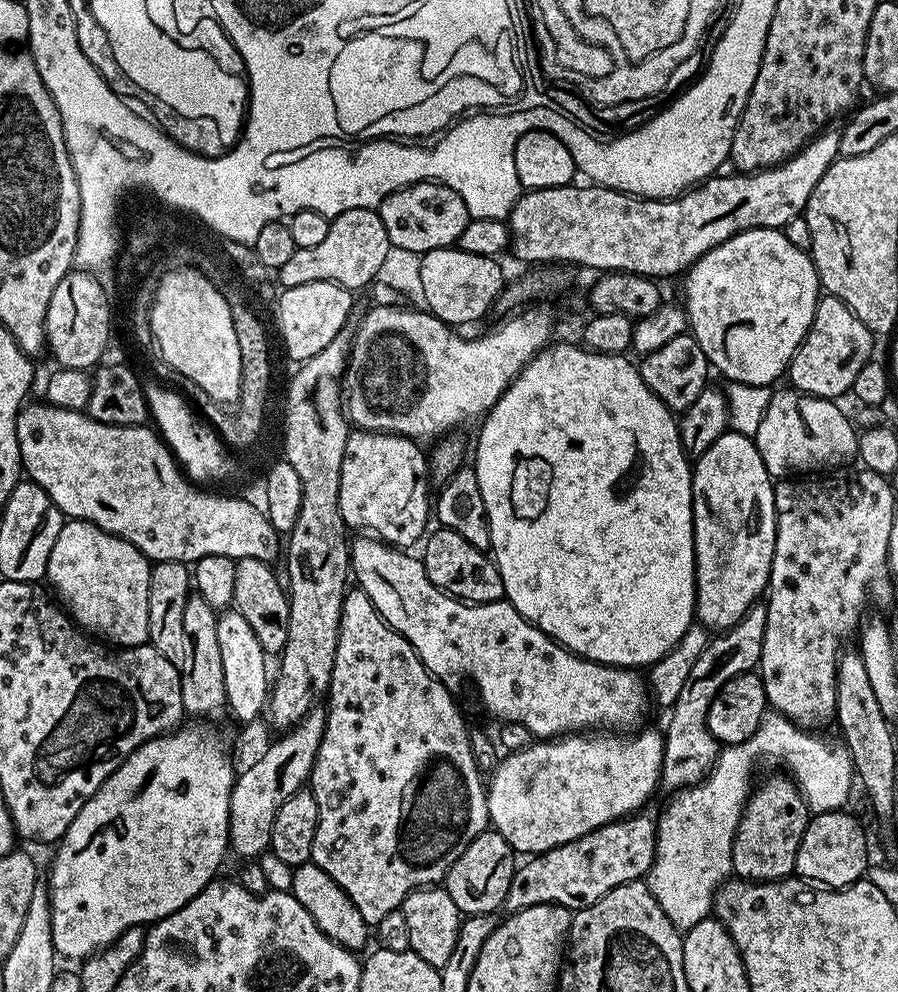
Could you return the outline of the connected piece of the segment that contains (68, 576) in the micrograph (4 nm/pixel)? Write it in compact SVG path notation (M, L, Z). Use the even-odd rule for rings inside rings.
M65 519L62 530L58 530L58 539L54 542L54 550L50 550L50 562L48 563L47 583L52 583L51 591L54 593L55 599L59 601L65 612L72 617L73 621L85 633L91 634L93 637L99 638L101 641L107 642L112 646L122 648L136 648L139 644L149 643L148 639L148 595L150 594L150 574L152 573L152 564L144 553L136 549L133 544L126 542L121 536L110 534L106 530L102 530L96 524L92 524L89 520L73 520Z

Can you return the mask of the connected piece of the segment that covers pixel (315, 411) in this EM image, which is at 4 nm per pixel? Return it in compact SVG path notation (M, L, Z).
M342 331L314 358L303 361L300 368L292 376L292 381L288 384L288 401L284 404L284 452L283 459L287 460L290 466L294 466L294 471L298 474L298 482L302 482L302 506L298 510L298 522L294 522L292 531L286 536L286 556L288 552L288 580L286 576L286 591L288 593L288 605L290 606L290 627L286 630L286 646L278 654L280 660L280 673L275 673L274 679L270 684L270 695L266 705L266 720L273 724L278 730L287 730L300 723L304 715L314 707L317 707L316 700L325 695L328 690L328 683L334 670L334 654L338 650L338 626L342 618L342 602L344 594L350 584L350 532L346 527L342 514L340 513L340 483L342 482L342 458L346 450L346 438L350 431L349 421L346 419L346 413L342 407L342 381L344 379L344 369L348 366L348 354L350 351L350 336L347 331Z

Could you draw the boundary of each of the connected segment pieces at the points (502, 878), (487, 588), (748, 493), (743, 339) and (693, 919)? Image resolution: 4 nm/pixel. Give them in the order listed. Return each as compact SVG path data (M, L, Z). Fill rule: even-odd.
M485 830L466 846L466 850L462 850L458 862L454 862L445 874L442 886L465 917L492 914L497 911L496 907L499 909L503 905L517 867L518 856L512 851L510 842L506 842L500 832Z
M437 527L435 531L422 544L424 569L434 587L469 604L489 604L504 599L502 574L498 574L496 562L488 552L470 546L462 534L454 534L449 528Z
M734 431L724 432L706 454L695 457L692 470L692 537L694 538L694 550L696 551L696 614L695 619L700 620L712 630L723 630L734 626L747 614L753 604L757 603L765 595L772 559L774 558L774 546L776 545L776 503L774 502L774 477L767 472L763 465L762 455L756 448L753 437L743 436Z
M755 228L754 230L746 230L745 232L734 234L729 240L722 242L718 246L714 246L714 250L710 250L702 258L698 258L695 264L688 269L683 280L684 300L682 299L682 307L688 314L690 335L698 342L698 346L702 346L702 354L706 354L709 365L715 371L717 368L725 376L725 381L753 384L758 387L764 385L772 386L779 376L781 379L787 373L788 363L794 358L798 346L806 338L806 334L814 322L814 310L822 295L820 279L816 273L816 267L811 255L798 250L798 246L792 245L790 238L786 238L784 231L779 228Z
M771 710L765 712L758 730L746 738L741 744L730 744L720 749L720 757L716 759L716 766L709 772L705 780L693 784L691 788L679 789L678 794L664 808L664 813L659 813L656 826L656 857L650 866L646 883L650 894L662 906L662 914L670 918L670 922L679 928L681 933L690 931L698 922L709 919L714 912L716 889L729 879L732 872L732 847L738 830L740 815L744 813L744 804L754 787L752 771L759 760L777 760L785 764L793 780L800 785L804 794L804 801L808 803L813 813L835 812L843 809L852 792L854 784L854 769L852 755L843 743L835 744L832 740L823 740L823 735L807 728L800 728L793 724L780 712Z

